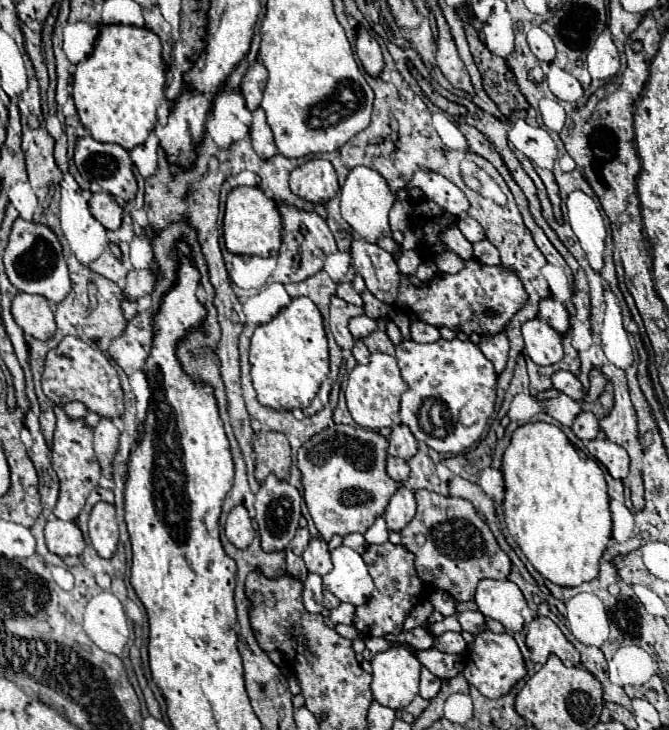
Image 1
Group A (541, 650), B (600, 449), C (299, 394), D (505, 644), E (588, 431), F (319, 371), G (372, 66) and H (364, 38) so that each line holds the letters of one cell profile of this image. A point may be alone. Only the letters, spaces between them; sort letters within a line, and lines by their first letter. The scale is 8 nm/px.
A
B
C F
D
E
G H

